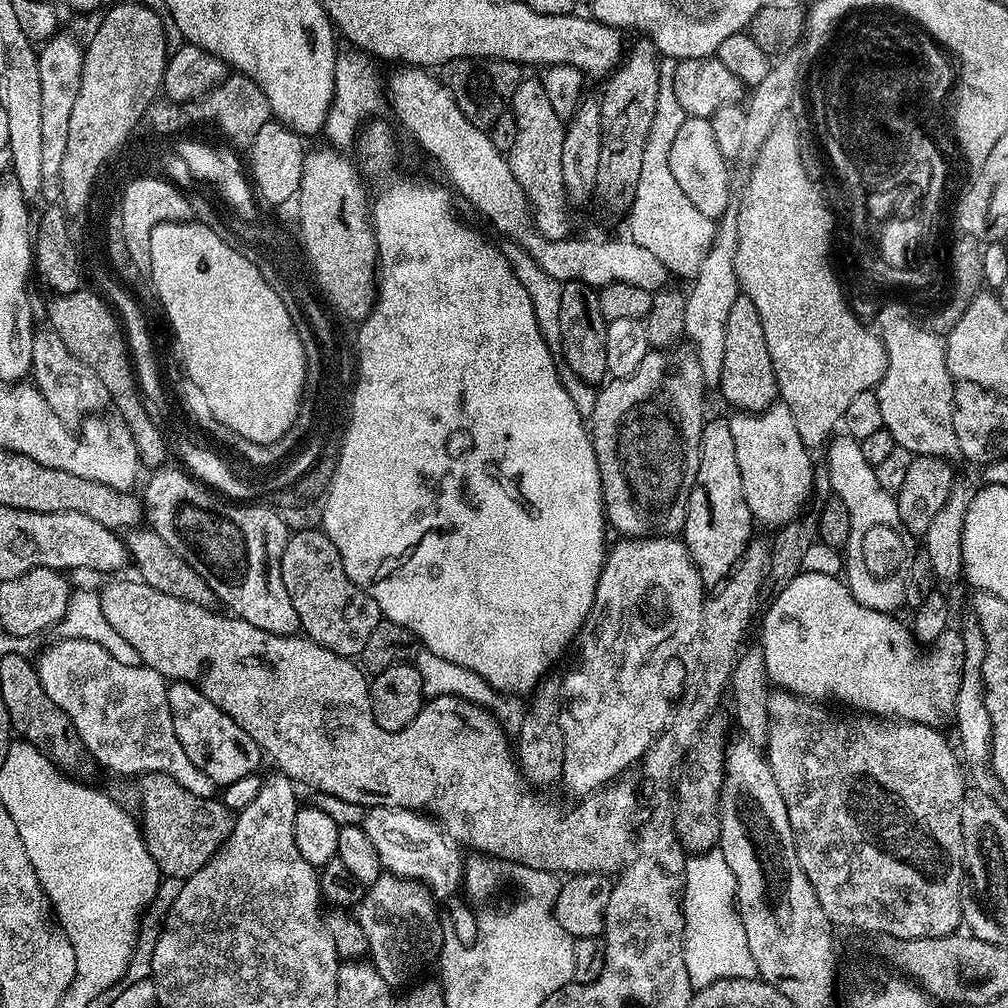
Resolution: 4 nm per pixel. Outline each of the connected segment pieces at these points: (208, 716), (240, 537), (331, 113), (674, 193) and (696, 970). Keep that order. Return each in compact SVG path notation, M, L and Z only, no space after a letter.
M173 680L168 686L168 701L174 718L174 734L178 734L178 742L182 742L182 750L186 750L186 758L206 774L217 786L230 782L238 782L238 778L246 778L257 771L262 753L258 742L234 722L214 702L202 694L195 683L186 680Z
M161 467L153 471L148 485L142 491L144 520L147 527L157 532L164 539L166 546L174 550L214 590L217 601L231 615L250 622L250 626L258 626L258 630L266 630L275 636L295 636L300 632L298 614L294 614L294 605L290 602L290 594L286 594L286 585L282 582L282 550L286 546L290 529L284 525L275 507L259 508L255 502L229 502L219 495L213 494L199 480L193 479L187 471L179 467Z
M344 46L336 53L336 65L334 66L334 98L328 111L328 117L324 123L323 135L328 136L327 143L337 150L348 150L352 143L357 143L358 133L361 131L363 122L367 116L372 116L380 107L386 104L386 92L382 87L382 76L376 73L373 61L354 46Z
M661 67L658 102L654 105L654 122L650 122L646 150L642 150L642 178L638 178L638 190L634 194L632 207L626 213L626 219L627 235L630 239L643 249L650 250L673 277L676 275L695 278L714 242L717 221L702 214L702 210L694 210L694 202L686 198L686 193L682 186L678 186L670 170L670 150L673 149L674 138L677 137L678 129L682 127L685 118L682 102L678 102L678 97L674 94L672 68Z
M719 847L711 848L708 852L697 852L686 859L686 874L684 875L684 961L686 974L690 974L693 989L699 990L710 986L719 980L755 980L757 979L754 957L750 954L750 942L746 942L746 930L742 926L742 918L736 910L736 879L734 870L726 862L726 854L722 854Z

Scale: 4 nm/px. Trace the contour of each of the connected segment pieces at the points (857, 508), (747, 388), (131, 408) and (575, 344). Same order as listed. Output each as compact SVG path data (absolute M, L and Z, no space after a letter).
M840 434L827 445L827 452L826 467L832 496L840 500L846 510L850 510L850 538L842 571L847 586L862 606L875 612L899 613L899 608L904 604L904 595L910 592L911 566L918 551L917 537L902 526L896 497L882 490L875 467L866 462L862 454L860 441Z
M743 294L734 298L734 306L730 306L730 315L726 317L726 358L722 358L718 391L738 412L765 412L778 400L776 375L766 346L766 330L762 330L762 318L758 318L754 302Z
M81 290L53 295L52 301L48 304L47 327L66 342L66 350L78 358L102 381L106 386L106 394L110 404L113 404L124 425L130 430L134 438L134 446L138 446L141 465L148 470L156 470L165 463L163 449L158 441L162 435L162 428L159 428L153 415L148 412L141 395L141 386L137 383L136 371L133 368L132 358L129 355L128 342L125 339L125 331L118 319L117 313L106 303L104 296L95 291Z
M574 280L561 283L560 293L562 294L562 350L559 355L562 360L565 360L566 368L573 371L579 379L584 379L593 386L599 385L608 376L608 367L606 366L606 330L608 329L608 321L604 319L600 309L599 291L595 287Z

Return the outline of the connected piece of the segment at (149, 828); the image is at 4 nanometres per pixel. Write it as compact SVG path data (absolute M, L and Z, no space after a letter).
M145 772L139 777L139 812L138 823L142 829L144 845L148 847L148 853L154 858L161 873L174 880L185 881L198 870L202 870L202 866L206 866L206 862L210 862L212 857L223 848L225 840L228 840L232 833L234 813L224 807L223 799L190 794L190 790L186 790L186 786L178 786L178 782L174 782L174 778L161 772Z

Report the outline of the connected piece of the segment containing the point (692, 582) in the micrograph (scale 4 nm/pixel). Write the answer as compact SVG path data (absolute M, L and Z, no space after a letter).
M645 536L643 538L624 538L619 541L621 544L611 545L610 551L605 555L604 565L598 577L598 586L594 594L594 602L590 606L590 614L586 618L586 622L580 627L580 635L578 637L578 648L580 644L580 657L576 660L576 665L569 670L568 673L563 673L562 676L562 707L560 710L560 721L562 722L562 738L564 739L564 774L562 777L563 787L568 787L573 792L573 797L583 798L589 796L590 793L595 792L607 785L609 782L615 781L617 778L623 777L624 772L632 763L643 761L645 750L656 741L656 737L672 720L672 714L676 711L676 705L680 702L680 697L684 695L684 678L686 675L686 664L680 661L680 652L684 652L688 647L691 649L693 645L700 639L700 627L702 626L702 610L704 609L704 601L706 599L706 585L702 582L698 570L694 566L694 562L688 553L688 547L684 545L683 539L676 536Z

